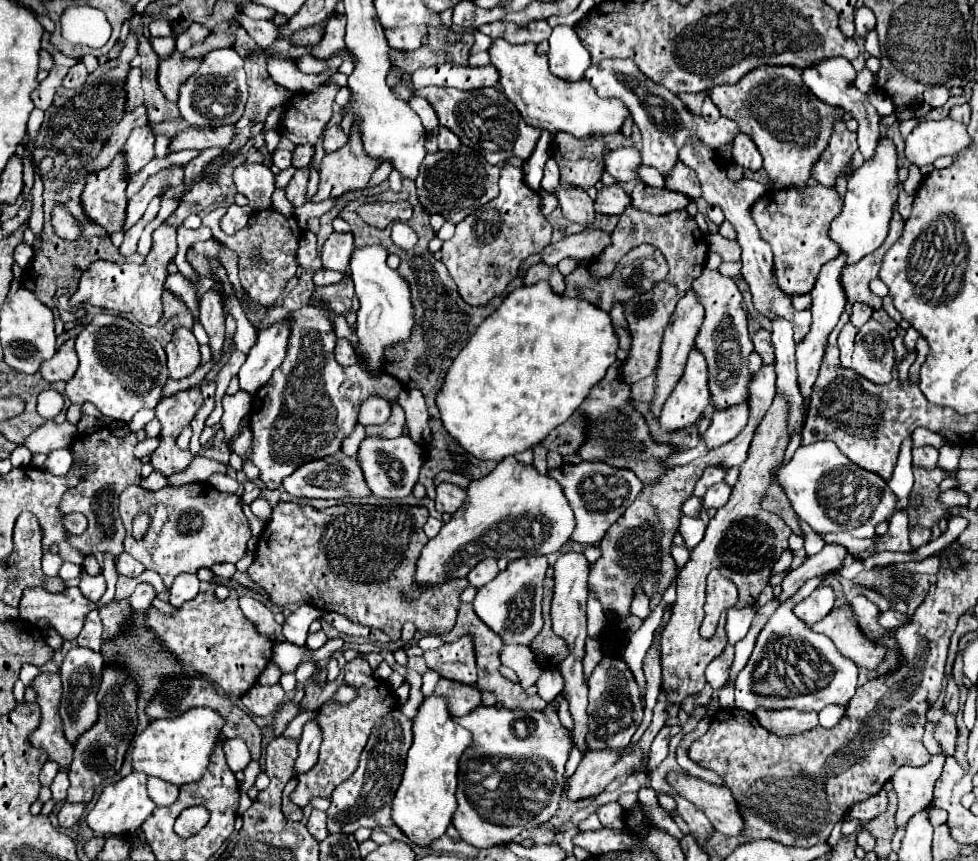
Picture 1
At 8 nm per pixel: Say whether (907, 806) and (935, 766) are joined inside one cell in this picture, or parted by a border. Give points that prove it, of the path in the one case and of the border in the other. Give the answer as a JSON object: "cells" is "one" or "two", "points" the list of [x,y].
{"cells":"one","points":[[915,786]]}

